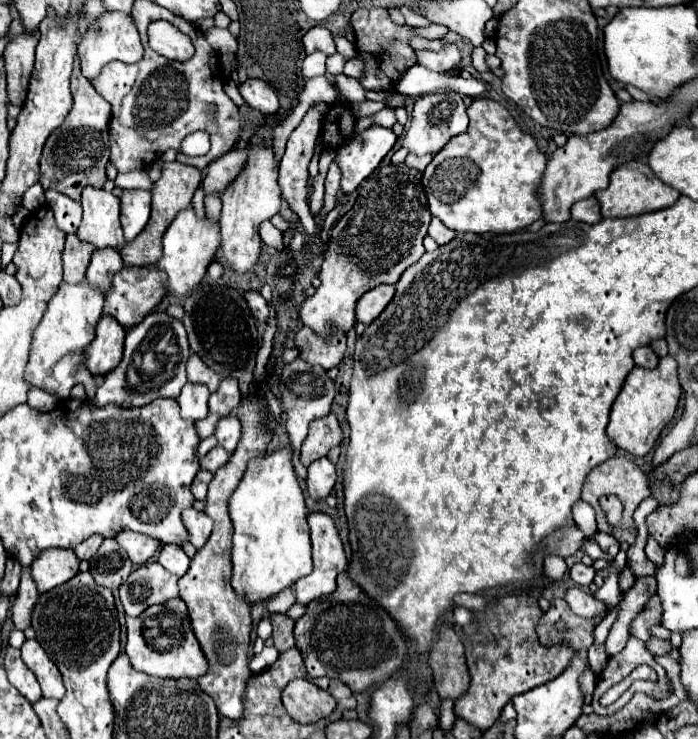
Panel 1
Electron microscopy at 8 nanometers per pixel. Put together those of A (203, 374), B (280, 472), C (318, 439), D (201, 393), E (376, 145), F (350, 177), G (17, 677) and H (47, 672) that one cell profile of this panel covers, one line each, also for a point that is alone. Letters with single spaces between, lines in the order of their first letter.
A
B
C
D
E F
G
H

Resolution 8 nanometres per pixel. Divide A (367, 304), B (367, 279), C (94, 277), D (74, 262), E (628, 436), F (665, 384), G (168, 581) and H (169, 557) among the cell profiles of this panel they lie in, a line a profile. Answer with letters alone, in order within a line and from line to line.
A
B
C
D
E F
G
H

